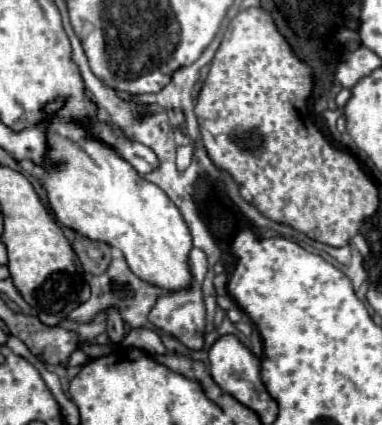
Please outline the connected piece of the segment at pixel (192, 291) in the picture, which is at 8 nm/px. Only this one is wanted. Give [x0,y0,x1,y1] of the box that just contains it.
[148,249,208,349]

